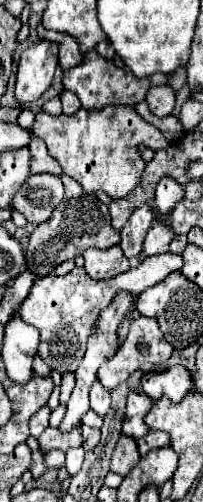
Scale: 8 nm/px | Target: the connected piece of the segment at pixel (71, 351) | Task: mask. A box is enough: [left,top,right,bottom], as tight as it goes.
[19,220,181,374]

